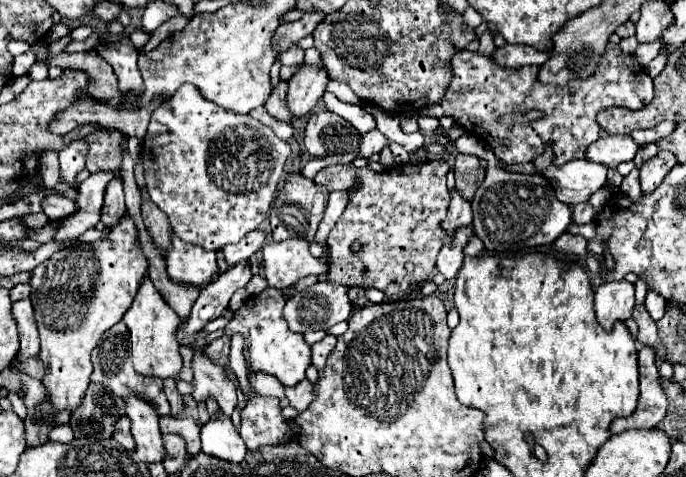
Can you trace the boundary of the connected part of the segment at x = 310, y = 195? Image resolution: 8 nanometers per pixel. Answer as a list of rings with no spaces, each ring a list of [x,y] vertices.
[[[289,175],[283,191],[277,195],[275,203],[271,205],[269,219],[271,219],[273,239],[275,241],[285,241],[285,239],[295,239],[295,237],[307,239],[311,253],[315,257],[321,257],[323,247],[315,241],[315,233],[317,233],[317,227],[323,219],[323,211],[327,207],[327,197],[329,197],[329,191],[325,191],[323,185],[317,185],[315,181],[311,181],[303,175]]]

